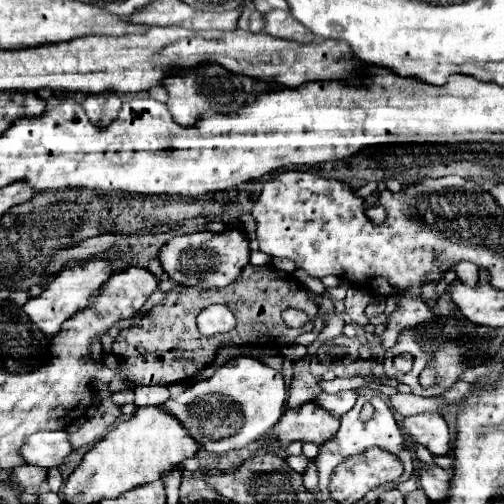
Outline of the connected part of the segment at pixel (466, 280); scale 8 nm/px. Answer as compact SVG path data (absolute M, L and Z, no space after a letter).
M460 262L454 272L458 274L458 280L462 284L468 284L468 286L476 286L478 284L478 266L476 264L470 264L470 262Z

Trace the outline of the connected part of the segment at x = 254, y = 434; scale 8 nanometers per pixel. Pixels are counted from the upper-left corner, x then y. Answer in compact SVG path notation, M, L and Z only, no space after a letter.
M236 356L216 370L210 380L202 380L194 386L186 386L186 390L162 404L170 414L180 418L186 430L196 438L202 448L212 454L224 454L232 448L244 448L256 440L260 440L284 412L286 400L286 382L282 374L258 358Z

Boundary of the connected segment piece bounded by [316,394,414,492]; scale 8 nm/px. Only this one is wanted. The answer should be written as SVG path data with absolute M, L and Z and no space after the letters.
M362 394L362 396L358 398L356 406L342 416L342 426L340 426L336 438L334 438L332 442L326 442L326 444L320 448L320 454L316 456L316 468L318 468L318 480L320 480L318 486L320 486L322 492L328 490L328 478L330 478L334 466L338 466L338 464L340 464L344 458L348 458L348 456L354 456L354 454L364 452L364 450L368 448L368 444L376 444L378 448L382 448L382 450L386 450L386 452L392 452L392 454L396 454L396 456L402 460L402 464L404 464L404 476L402 476L402 480L406 480L406 478L412 474L412 470L414 470L412 454L410 454L410 450L404 446L404 438L402 438L402 434L400 434L400 428L398 428L396 420L394 420L392 410L388 408L388 404L386 404L378 394L372 394L372 396L368 396L366 400L368 400L368 402L374 406L374 410L376 410L376 412L374 412L374 418L368 420L368 422L362 422L362 420L360 420L360 408L362 408L362 404L364 404L364 394Z

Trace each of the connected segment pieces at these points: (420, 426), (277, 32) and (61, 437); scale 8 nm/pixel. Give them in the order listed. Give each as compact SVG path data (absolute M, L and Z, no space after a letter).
M426 412L404 418L404 432L416 444L426 446L434 456L450 452L450 430L442 414Z
M272 10L264 14L264 34L280 40L292 40L298 44L310 44L314 42L314 34L296 22L288 10Z
M58 430L58 432L36 432L26 436L20 456L24 458L26 464L34 466L60 466L62 460L72 452L72 446L68 442L68 432Z

